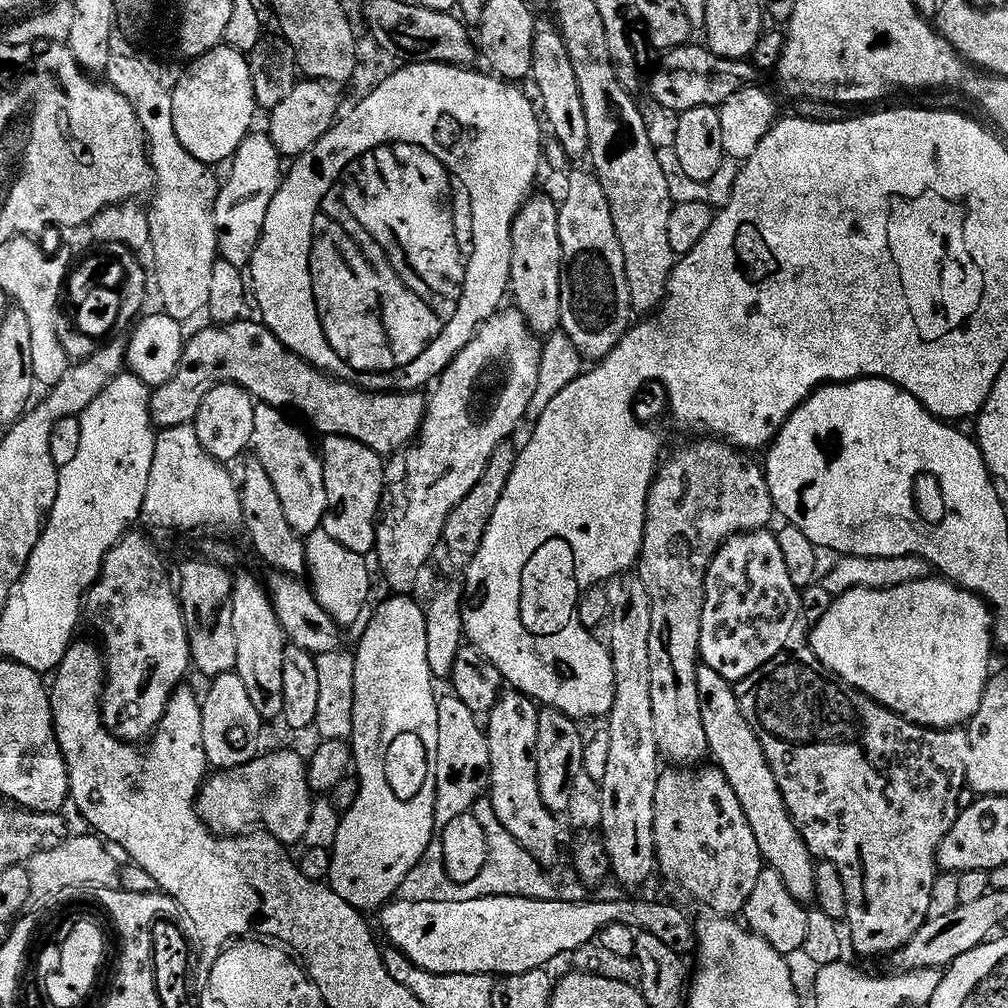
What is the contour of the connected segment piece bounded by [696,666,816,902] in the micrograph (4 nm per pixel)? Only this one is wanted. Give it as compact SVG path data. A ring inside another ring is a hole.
M697 667L696 681L698 694L704 701L702 722L706 726L709 753L713 757L716 755L715 763L726 774L734 794L738 794L738 802L742 802L742 810L754 830L754 838L758 838L761 856L767 867L775 870L782 882L786 882L786 890L790 890L793 898L801 902L815 901L816 864L813 854L790 818L782 790L774 778L774 770L770 770L760 740L742 714L740 697L729 681L709 668Z

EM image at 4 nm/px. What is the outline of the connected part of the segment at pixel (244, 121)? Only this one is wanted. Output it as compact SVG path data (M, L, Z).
M221 46L210 50L204 56L197 56L184 72L184 77L171 89L174 102L174 130L178 130L178 138L194 158L198 158L205 166L213 166L222 161L229 161L237 152L238 146L253 129L254 116L258 113L256 95L253 90L253 78L245 53L236 48Z

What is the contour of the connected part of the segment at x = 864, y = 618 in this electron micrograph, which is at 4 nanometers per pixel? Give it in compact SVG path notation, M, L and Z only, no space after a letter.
M923 578L912 580L908 584L896 585L893 588L852 588L848 592L837 595L824 617L811 629L810 647L815 656L834 674L838 674L850 686L859 692L865 692L870 699L876 700L899 716L905 716L910 722L920 724L924 728L955 728L964 726L972 719L984 697L984 688L990 679L988 667L992 664L992 648L994 649L994 616L987 604L975 592L968 592L959 584L943 578Z

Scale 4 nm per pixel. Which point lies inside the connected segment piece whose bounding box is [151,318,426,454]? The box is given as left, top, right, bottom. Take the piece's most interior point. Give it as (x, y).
(246, 352)

